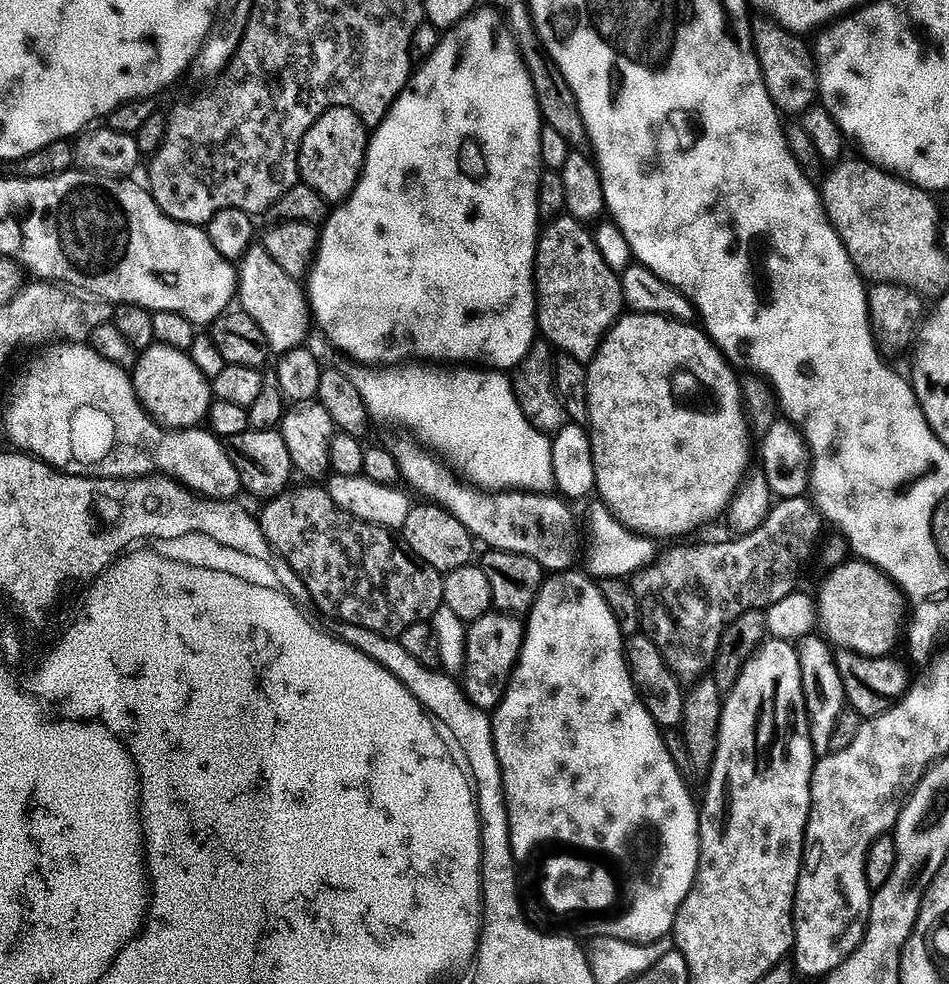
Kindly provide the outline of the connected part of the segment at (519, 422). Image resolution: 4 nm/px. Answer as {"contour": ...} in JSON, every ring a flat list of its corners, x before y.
{"contour":[[394,366,387,370,356,370,351,373,352,380,358,386,358,390,362,394,362,398,368,407,369,417,376,418,381,416,386,420,398,420,402,424,406,424,410,428,417,428,426,439,432,440,432,444,436,448,441,448,444,452,449,452,454,459,457,460,459,467,463,469,473,481,484,484,497,484,500,488,516,488,515,490,527,490,531,493,547,493,553,487,556,475,554,474,554,462,552,461,552,440,545,436,543,432,538,431,534,426,530,426,530,422,526,418,526,414,522,414,522,410,518,406,518,398,514,398,514,390,512,389,511,379,503,371,500,370,481,370,476,366,464,366,459,370,448,372,435,372,435,367,420,366,424,368,408,368,412,366]]}

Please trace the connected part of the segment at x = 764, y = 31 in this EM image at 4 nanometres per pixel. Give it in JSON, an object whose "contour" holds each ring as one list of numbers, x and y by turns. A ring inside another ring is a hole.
{"contour":[[760,14,757,17,752,20,752,42,756,56,759,58,767,92,778,110,780,100,788,104,788,108,782,111,783,115,801,115,810,109,807,104,804,104,804,96,818,96,819,84,816,81,815,65,811,53,809,49,807,52,800,40,802,38,797,33,792,33,766,14],[788,52,792,52,792,60,776,60,776,56,788,56]]}

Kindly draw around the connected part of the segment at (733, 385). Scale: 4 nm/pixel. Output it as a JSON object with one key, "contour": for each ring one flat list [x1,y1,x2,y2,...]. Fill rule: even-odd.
{"contour":[[628,314,616,321,616,325,605,336,596,351,596,357,587,365,587,369,587,398,591,414,589,440,592,444,592,457,595,460,596,490,598,494,600,492,601,501,607,504,616,518,627,528,641,532,647,537,676,536,680,532,696,528,698,522,692,516,692,448,736,448,736,452,728,452,728,456,740,456,740,440,746,436,742,427,746,413,738,403,738,376,736,380,735,374,732,373,733,365,715,343,708,339,708,333,695,323,681,322,666,316],[724,436,732,436,732,444,728,444]]}

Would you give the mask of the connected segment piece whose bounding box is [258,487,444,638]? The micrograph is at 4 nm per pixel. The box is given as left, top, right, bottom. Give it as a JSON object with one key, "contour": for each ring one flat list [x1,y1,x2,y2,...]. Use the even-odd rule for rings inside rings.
{"contour":[[323,487,295,488,263,505,264,513,258,516,260,529,275,555,287,560,305,583,321,617,333,616,344,626,352,625,374,634,398,638,410,630,410,626,431,621,435,612,444,607,444,576,434,568,421,567,398,540,396,545,392,537,395,535,389,529,355,520,336,505]]}

